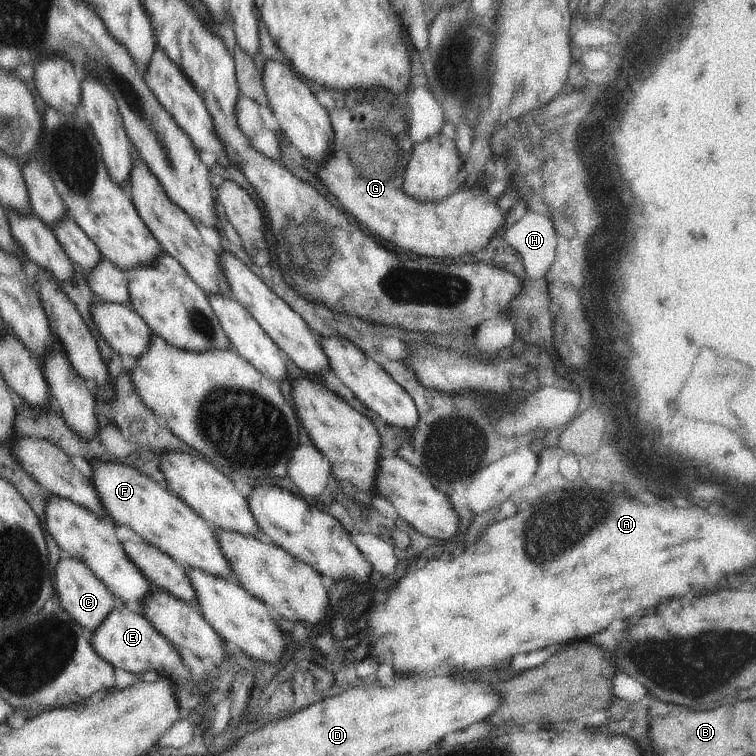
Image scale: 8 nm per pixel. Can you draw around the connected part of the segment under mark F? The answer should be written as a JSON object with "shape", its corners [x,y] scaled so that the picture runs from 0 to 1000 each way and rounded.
{"shape":[[[124,607],[116,608],[116,612],[122,619],[122,630],[116,635],[122,635],[122,646],[132,656],[130,661],[135,664],[135,672],[140,672],[140,684],[146,684],[152,696],[172,698],[243,750],[262,751],[288,765],[312,766],[304,743],[288,720],[284,696],[254,677],[254,672],[228,649],[214,646],[201,632],[165,615],[161,608],[135,611]]]}

